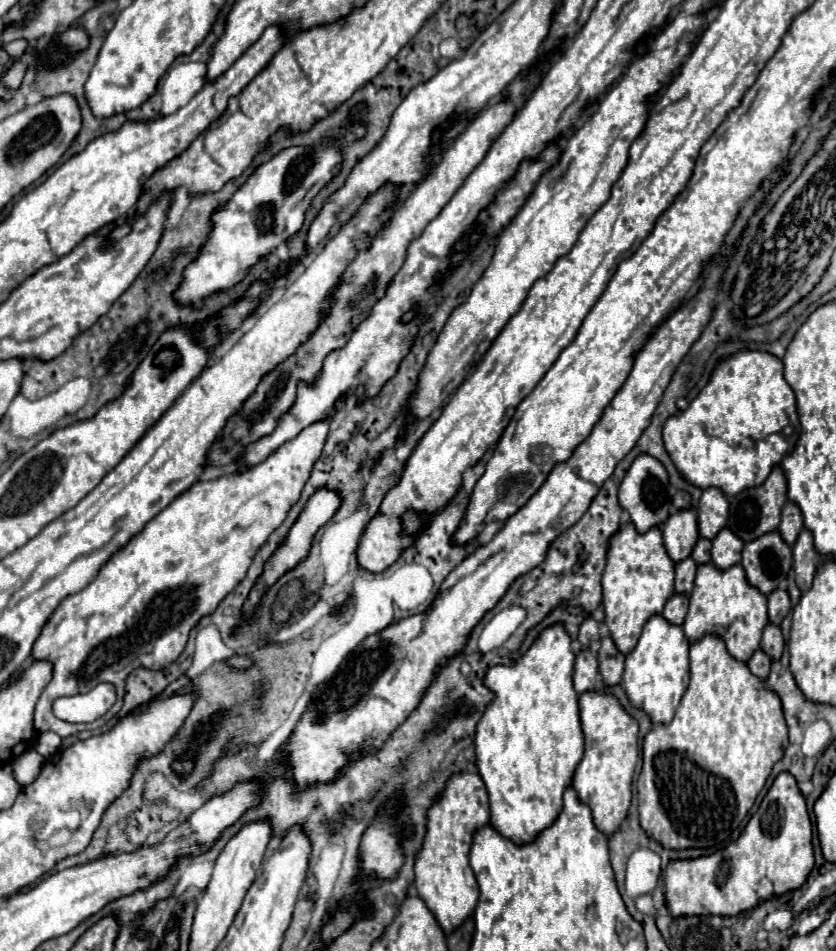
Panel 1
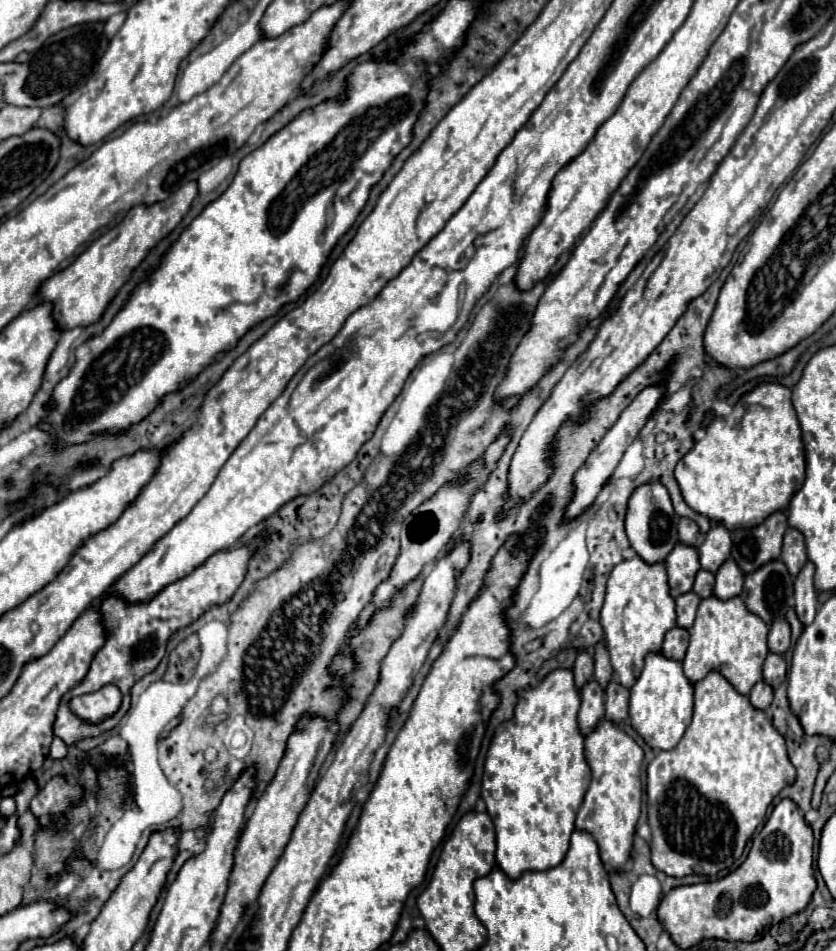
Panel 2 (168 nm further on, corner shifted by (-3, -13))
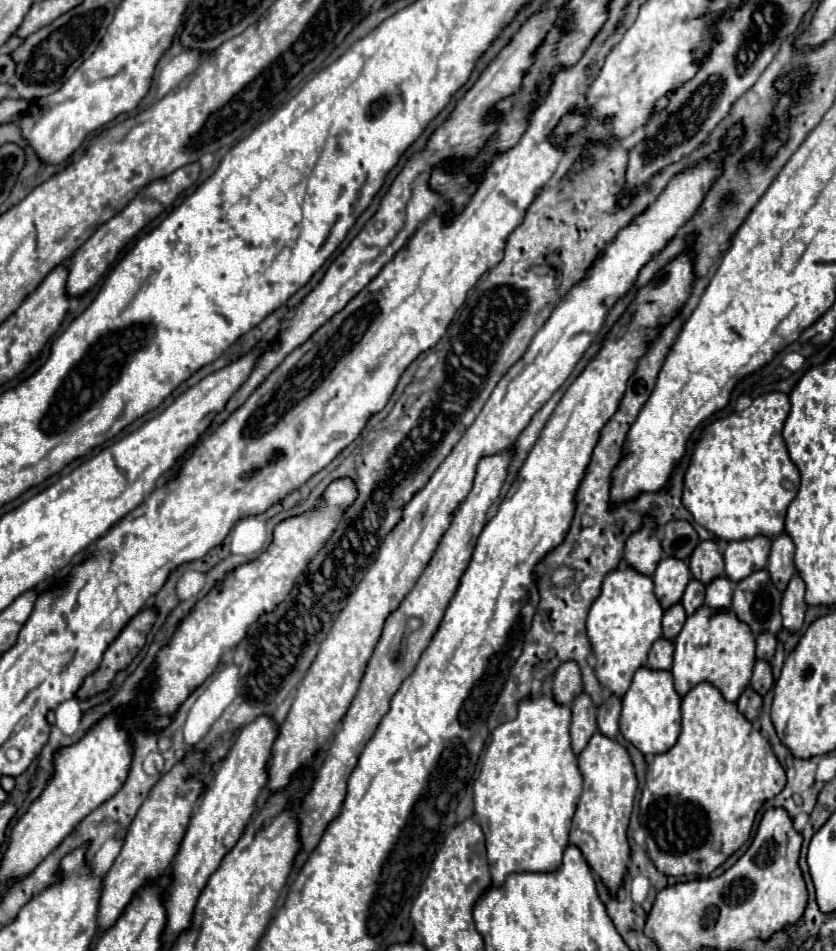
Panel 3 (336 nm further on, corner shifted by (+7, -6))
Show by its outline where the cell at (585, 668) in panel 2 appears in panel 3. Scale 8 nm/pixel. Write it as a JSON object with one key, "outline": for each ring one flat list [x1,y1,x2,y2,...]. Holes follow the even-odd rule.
{"outline":[[565,661,553,675,553,697,559,703,569,705,583,691,581,671,575,661]]}

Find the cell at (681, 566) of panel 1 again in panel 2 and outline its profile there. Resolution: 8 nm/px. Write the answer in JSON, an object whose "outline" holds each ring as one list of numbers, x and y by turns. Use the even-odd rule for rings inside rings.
{"outline":[[687,592,675,600,677,604,677,626,679,628,691,628,695,620,695,612,701,598,695,592]]}

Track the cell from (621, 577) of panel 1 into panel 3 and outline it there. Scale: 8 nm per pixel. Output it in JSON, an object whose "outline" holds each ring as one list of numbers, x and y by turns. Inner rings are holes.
{"outline":[[617,567,603,579,599,597,589,609,587,635,597,655,595,673,603,687,615,695,625,695,633,679,633,671,645,665,647,653,655,639,661,637,663,607,653,593,653,579,633,567]]}

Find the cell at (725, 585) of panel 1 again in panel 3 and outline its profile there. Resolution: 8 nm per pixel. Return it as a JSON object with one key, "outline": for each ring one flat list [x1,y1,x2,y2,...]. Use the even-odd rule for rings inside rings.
{"outline":[[701,605,687,617,681,633,675,637,675,661,671,667,675,689,683,697,697,683,713,683,727,701,737,701,749,685,755,665,755,635,733,615,733,609,713,609]]}

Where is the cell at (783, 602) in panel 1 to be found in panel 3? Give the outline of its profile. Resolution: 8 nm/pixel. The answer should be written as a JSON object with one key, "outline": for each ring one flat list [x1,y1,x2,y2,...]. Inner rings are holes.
{"outline":[[765,631,765,635,757,635,757,659,771,661,775,655,775,647,777,647,775,635,769,635,769,631]]}

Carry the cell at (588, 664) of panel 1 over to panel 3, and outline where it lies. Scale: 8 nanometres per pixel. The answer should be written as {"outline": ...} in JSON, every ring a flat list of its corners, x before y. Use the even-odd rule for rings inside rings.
{"outline":[[581,693,577,695,577,699,573,699,571,711,573,711,571,743,573,743,573,751,581,753,587,741,591,739,591,735,597,731,597,723,595,723,597,707,587,693]]}

